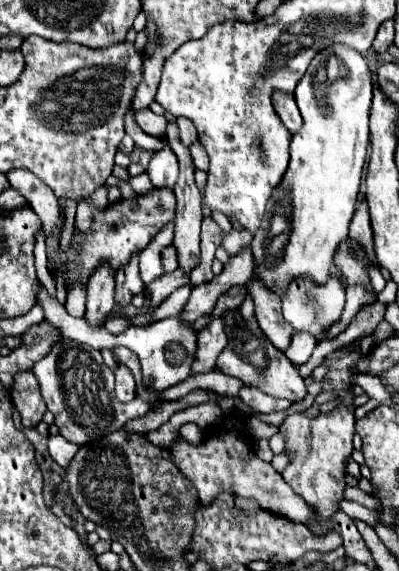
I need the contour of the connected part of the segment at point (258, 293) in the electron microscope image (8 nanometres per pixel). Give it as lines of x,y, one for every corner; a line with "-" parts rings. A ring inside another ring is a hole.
250,280
248,284
248,292
254,300
256,306
256,320
260,330
266,334
266,338
278,348
278,350
286,350
294,330
286,324
286,320
282,318
282,310
280,310
280,298
260,280

